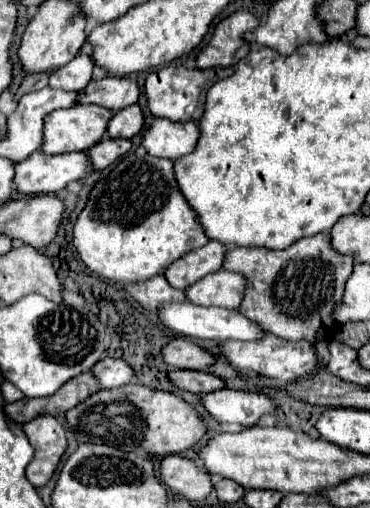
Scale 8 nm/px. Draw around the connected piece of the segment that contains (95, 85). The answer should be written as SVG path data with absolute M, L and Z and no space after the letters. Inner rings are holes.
M102 78L90 80L84 90L78 92L80 104L98 104L106 110L118 112L130 104L136 104L140 88L130 78Z

